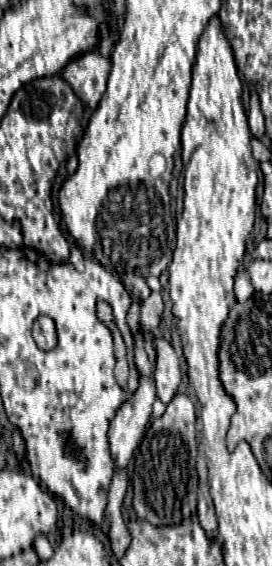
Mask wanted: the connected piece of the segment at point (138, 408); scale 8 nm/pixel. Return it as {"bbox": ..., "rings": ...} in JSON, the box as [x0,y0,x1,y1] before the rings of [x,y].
{"bbox":[109,376,155,468],"rings":[[[149,376],[139,378],[139,386],[129,396],[109,426],[109,444],[117,468],[127,468],[135,448],[143,440],[147,422],[151,418],[151,404],[155,400],[155,382]]]}

